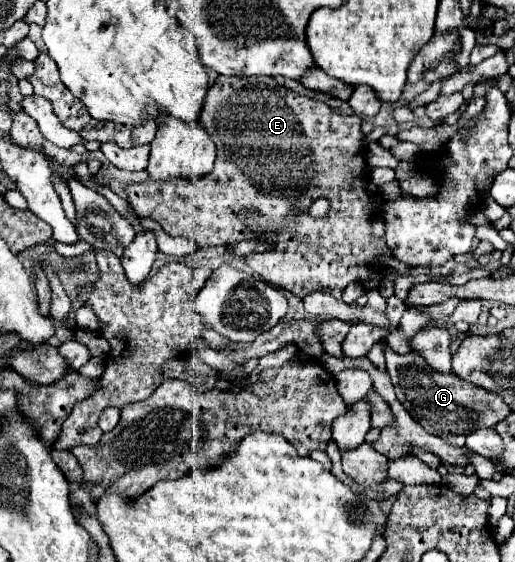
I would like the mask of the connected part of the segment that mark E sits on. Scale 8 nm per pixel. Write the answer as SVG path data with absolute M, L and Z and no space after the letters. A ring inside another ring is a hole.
M218 76L214 86L208 90L206 96L206 104L204 104L204 112L200 116L200 122L204 126L204 130L210 134L212 142L216 144L216 164L212 174L208 174L206 178L194 180L194 182L182 182L182 180L174 180L174 182L150 182L150 178L142 184L132 184L128 186L128 196L130 196L130 208L136 212L138 218L150 218L154 222L158 222L162 226L162 230L168 236L184 236L188 240L192 240L198 248L210 248L210 246L226 246L226 244L236 244L242 240L262 240L266 244L272 244L270 250L262 252L262 254L248 254L246 262L252 266L252 270L256 270L256 274L266 280L268 284L288 290L294 296L298 296L300 300L304 296L308 296L310 292L326 292L334 298L342 298L344 288L350 282L362 282L368 280L374 272L380 274L382 266L380 266L380 258L392 258L392 252L386 246L386 238L380 236L376 238L372 234L372 214L378 216L380 210L372 204L372 194L368 192L368 184L370 184L370 170L368 170L368 162L366 162L366 146L362 144L362 118L360 116L342 116L336 114L328 104L320 102L320 100L312 100L306 96L300 96L284 86L280 86L276 80L272 78L226 78L226 76ZM316 198L326 198L330 202L328 214L320 220L314 220L312 216L308 216L308 208Z

